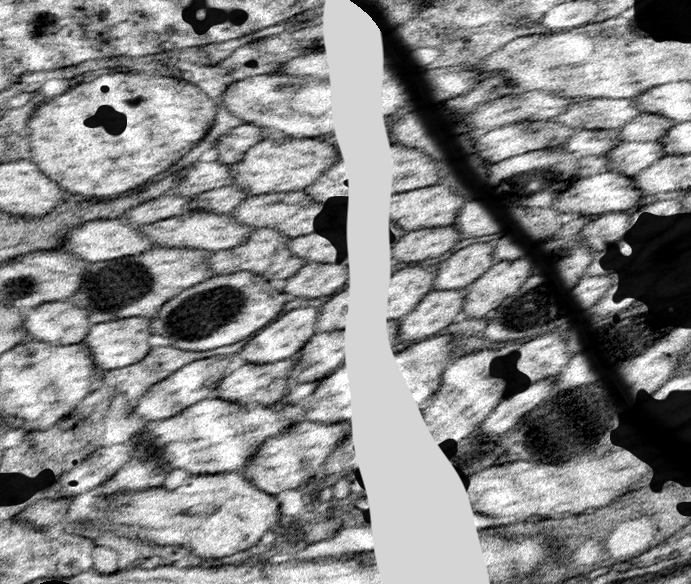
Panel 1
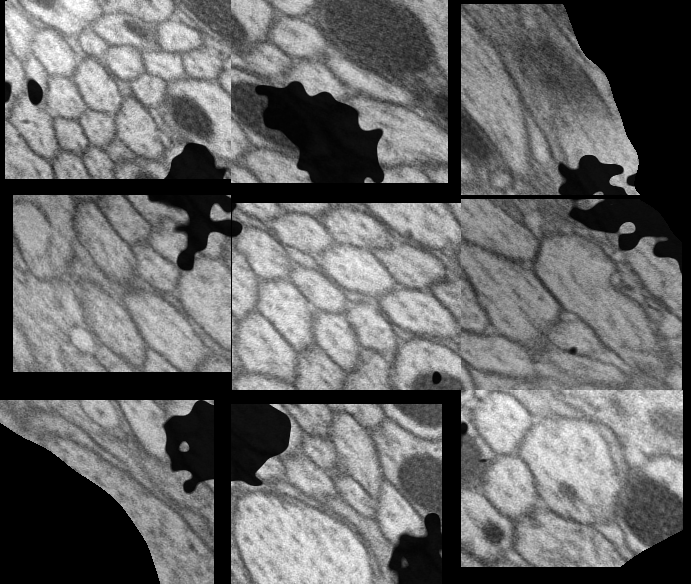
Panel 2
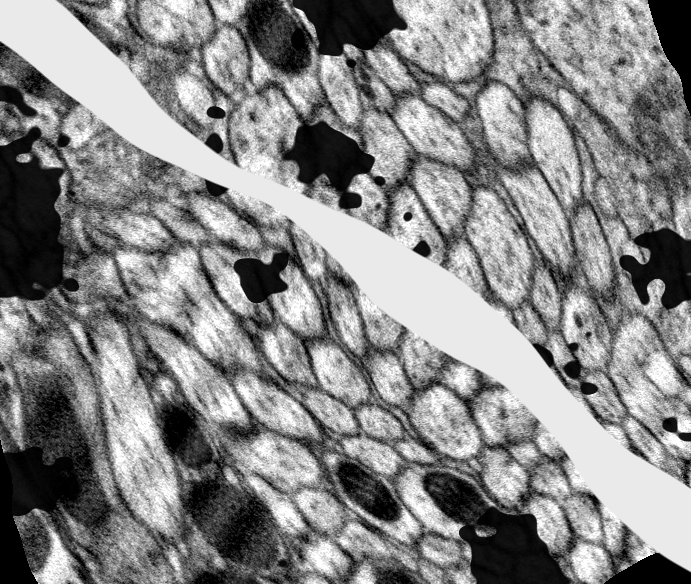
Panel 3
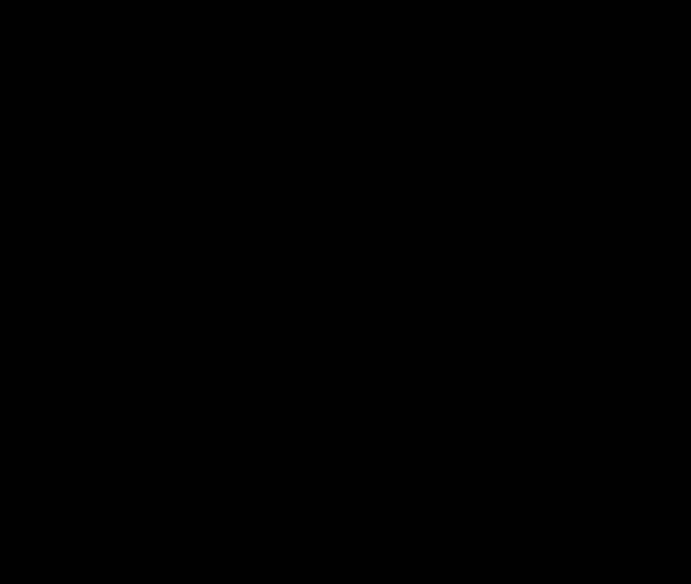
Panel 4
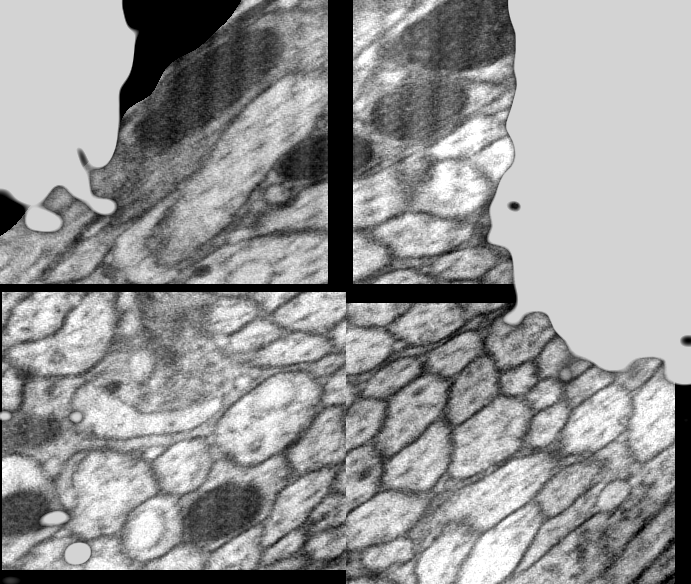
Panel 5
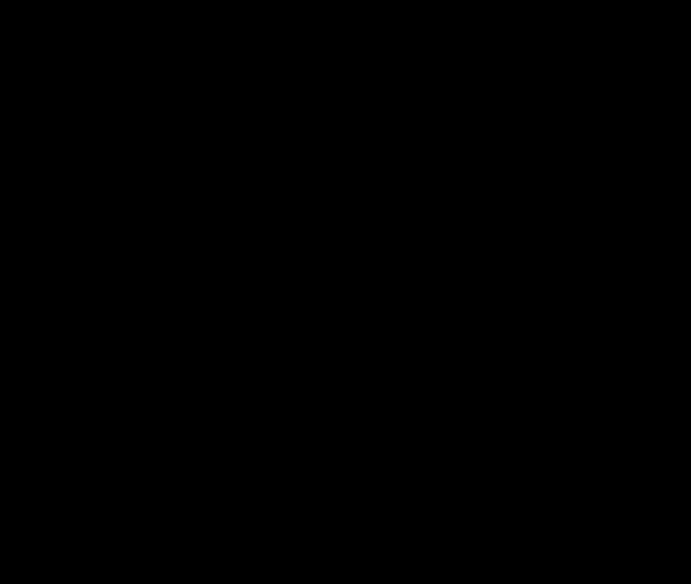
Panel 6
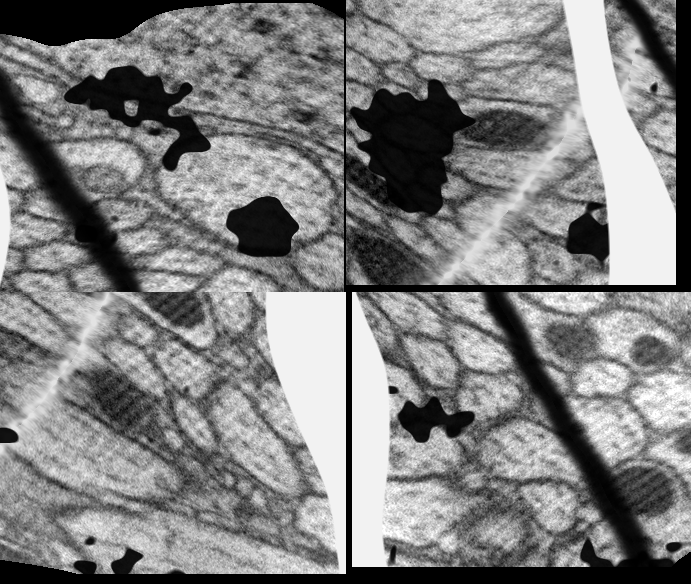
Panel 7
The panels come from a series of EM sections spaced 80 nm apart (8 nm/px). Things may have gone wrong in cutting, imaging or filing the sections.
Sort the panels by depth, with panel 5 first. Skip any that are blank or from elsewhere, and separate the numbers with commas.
5, 3, 2, 1, 7

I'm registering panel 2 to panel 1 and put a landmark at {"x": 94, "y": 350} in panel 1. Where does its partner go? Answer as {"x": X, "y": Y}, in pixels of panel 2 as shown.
{"x": 511, "y": 431}

